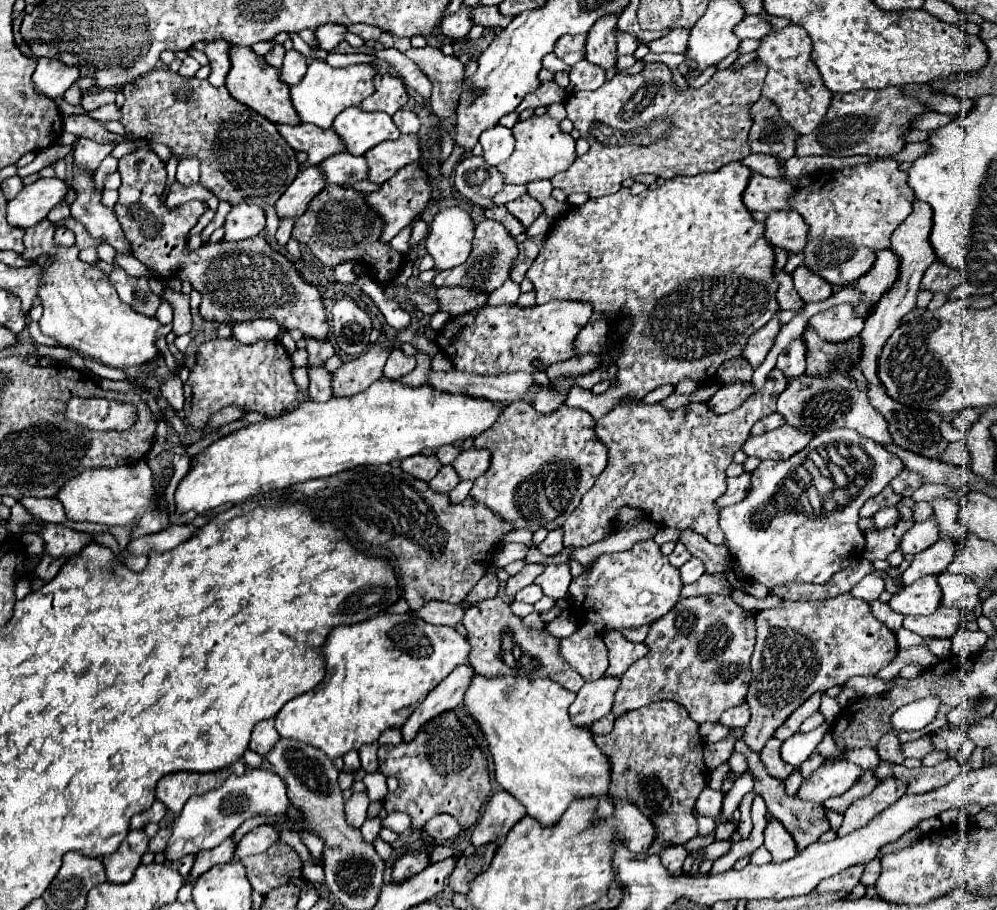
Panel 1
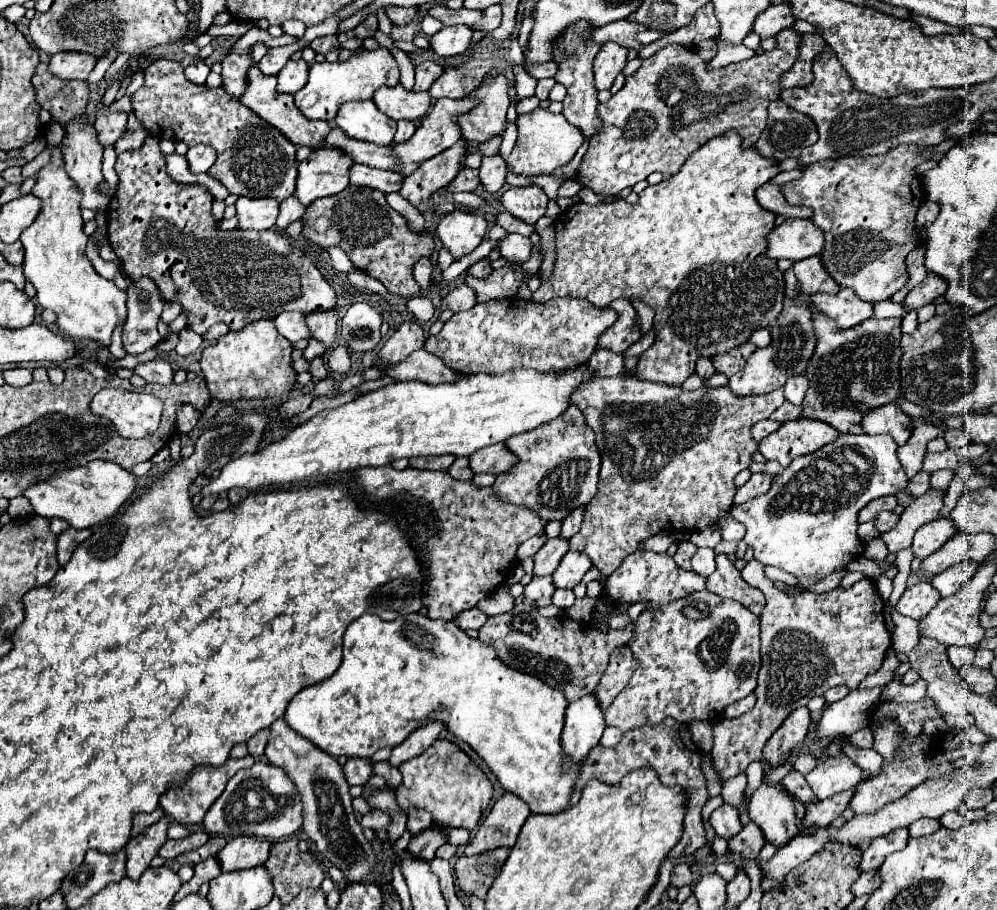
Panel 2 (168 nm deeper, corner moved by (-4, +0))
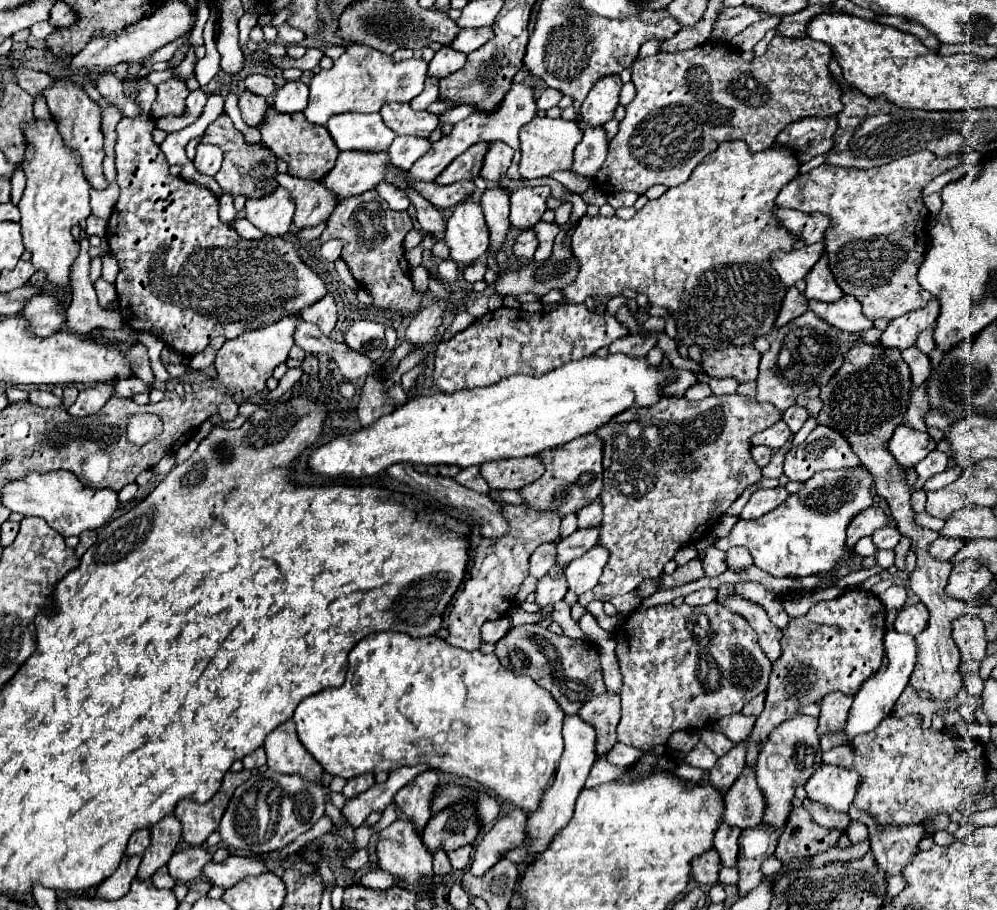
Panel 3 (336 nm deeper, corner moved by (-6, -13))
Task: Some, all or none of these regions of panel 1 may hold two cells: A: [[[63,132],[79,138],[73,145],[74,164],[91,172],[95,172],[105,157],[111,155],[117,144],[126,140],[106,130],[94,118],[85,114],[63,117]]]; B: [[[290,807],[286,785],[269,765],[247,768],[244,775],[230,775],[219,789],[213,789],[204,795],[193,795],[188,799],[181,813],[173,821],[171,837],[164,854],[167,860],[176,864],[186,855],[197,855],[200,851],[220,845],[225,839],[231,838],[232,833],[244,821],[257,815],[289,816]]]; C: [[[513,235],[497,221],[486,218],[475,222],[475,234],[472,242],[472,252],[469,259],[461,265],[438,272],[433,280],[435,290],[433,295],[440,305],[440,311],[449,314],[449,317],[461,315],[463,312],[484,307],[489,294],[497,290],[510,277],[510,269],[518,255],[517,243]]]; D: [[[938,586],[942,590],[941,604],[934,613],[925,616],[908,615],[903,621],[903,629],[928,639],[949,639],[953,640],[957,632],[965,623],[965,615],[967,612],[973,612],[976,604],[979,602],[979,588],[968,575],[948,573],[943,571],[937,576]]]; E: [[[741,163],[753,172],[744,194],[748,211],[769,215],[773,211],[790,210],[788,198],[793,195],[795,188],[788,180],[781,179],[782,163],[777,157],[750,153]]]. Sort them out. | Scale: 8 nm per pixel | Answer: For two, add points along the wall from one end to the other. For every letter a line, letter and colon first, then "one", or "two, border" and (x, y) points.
A: two, border (79, 138), (81, 136), (88, 136), (98, 141), (111, 141), (116, 144)
B: one
C: two, border (435, 287), (437, 285), (461, 285), (489, 293)
D: two, border (940, 604), (957, 606), (966, 612)
E: two, border (753, 172), (767, 176), (780, 178)

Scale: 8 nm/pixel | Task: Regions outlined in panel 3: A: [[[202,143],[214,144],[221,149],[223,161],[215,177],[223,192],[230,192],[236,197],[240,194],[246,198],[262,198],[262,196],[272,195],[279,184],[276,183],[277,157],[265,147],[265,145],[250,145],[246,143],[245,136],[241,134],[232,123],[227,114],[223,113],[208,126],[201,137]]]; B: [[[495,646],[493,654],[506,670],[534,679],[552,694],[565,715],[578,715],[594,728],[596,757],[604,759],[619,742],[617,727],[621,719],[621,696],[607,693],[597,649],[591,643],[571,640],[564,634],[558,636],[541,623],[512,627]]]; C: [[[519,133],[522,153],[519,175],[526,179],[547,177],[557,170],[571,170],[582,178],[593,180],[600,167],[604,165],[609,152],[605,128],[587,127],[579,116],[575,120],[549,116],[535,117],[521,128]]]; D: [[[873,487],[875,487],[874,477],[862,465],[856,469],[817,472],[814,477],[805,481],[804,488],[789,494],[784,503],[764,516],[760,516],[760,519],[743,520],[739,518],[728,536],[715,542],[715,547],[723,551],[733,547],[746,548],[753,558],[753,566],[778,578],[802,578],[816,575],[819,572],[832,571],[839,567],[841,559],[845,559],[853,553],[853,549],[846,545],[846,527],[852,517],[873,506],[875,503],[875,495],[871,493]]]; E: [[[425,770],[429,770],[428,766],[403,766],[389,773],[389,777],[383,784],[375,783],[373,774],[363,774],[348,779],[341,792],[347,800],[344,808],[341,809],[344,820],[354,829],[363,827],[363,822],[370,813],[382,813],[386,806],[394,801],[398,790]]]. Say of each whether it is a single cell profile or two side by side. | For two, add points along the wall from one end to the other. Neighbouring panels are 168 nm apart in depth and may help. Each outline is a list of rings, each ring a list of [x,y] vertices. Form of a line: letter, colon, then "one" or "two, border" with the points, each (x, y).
A: one
B: two, border (606, 693), (600, 693), (590, 698), (579, 709), (577, 714)
C: two, border (575, 119), (575, 122), (582, 131), (582, 136), (573, 148), (569, 169)
D: one
E: two, border (375, 783), (366, 791), (347, 800)

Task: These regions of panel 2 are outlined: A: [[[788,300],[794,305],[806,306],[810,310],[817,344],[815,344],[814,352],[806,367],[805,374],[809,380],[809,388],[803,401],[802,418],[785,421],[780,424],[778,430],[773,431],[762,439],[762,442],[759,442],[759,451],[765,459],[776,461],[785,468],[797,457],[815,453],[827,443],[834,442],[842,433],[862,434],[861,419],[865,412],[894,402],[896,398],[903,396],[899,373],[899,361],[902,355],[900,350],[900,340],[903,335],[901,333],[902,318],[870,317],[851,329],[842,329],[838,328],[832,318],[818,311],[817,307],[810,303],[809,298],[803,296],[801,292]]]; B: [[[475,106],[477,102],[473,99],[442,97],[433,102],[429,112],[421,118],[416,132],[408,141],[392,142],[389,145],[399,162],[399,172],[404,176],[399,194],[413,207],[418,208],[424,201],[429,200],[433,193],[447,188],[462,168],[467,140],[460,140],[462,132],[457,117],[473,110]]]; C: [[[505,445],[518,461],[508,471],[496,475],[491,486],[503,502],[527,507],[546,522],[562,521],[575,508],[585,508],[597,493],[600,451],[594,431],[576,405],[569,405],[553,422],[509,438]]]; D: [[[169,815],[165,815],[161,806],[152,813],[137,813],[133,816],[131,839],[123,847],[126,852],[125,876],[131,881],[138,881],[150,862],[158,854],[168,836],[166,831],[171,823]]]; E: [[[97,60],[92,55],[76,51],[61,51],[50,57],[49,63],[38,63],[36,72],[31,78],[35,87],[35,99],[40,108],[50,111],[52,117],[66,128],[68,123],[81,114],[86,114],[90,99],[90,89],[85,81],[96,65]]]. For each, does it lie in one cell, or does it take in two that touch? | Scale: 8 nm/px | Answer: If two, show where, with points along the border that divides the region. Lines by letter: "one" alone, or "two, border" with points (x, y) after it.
A: two, border (802, 418), (821, 420), (833, 426), (841, 433)
B: two, border (459, 140), (424, 160), (409, 174), (404, 176)
C: one
D: two, border (164, 813), (138, 834), (131, 836)
E: two, border (47, 64), (46, 68), (60, 79), (84, 81)

